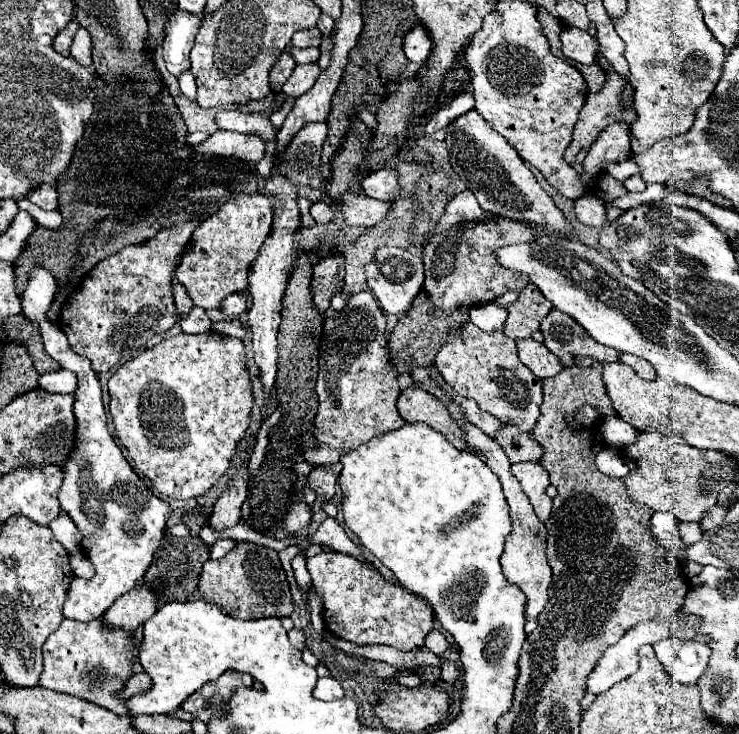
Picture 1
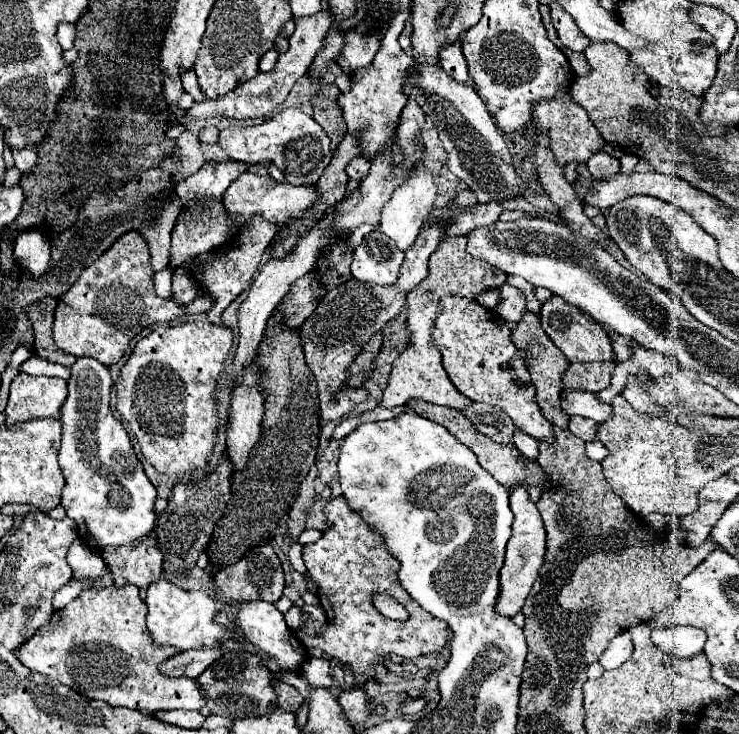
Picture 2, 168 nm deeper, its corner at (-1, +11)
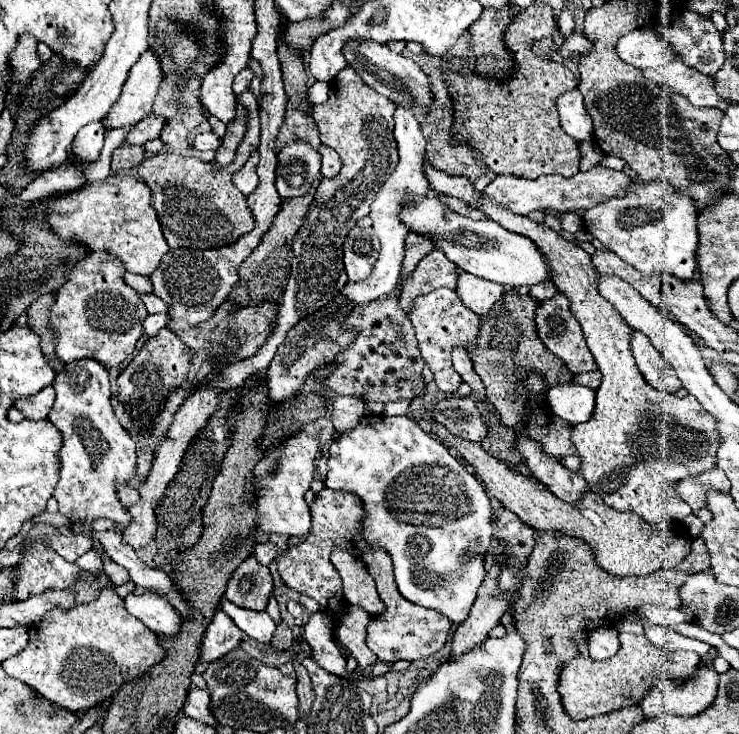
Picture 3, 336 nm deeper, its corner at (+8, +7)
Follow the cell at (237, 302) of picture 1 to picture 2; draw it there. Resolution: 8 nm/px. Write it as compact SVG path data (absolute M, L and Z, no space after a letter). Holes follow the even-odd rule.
M203 295L195 299L193 303L189 303L185 309L187 309L187 315L197 315L197 313L207 313L211 307L213 307L213 297Z

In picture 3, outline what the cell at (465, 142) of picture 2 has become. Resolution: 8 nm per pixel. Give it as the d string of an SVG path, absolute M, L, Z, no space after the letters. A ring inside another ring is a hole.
M348 41L342 49L348 67L352 67L366 85L370 85L380 95L388 97L390 101L398 101L402 105L424 105L426 109L432 105L434 95L430 91L430 79L426 73L412 61L402 55L396 55L388 49L388 45L370 43L370 41Z

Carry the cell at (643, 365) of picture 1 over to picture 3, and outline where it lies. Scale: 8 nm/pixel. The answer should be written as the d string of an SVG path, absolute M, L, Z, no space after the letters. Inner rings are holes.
M632 331L630 349L636 359L638 371L642 373L648 385L664 393L676 393L682 387L672 367L664 361L664 357L660 357L660 353L654 349L646 335L642 335L640 331Z

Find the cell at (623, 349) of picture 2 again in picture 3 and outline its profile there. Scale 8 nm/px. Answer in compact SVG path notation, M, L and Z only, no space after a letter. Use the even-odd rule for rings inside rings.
M424 161L424 177L432 191L458 197L468 207L478 209L488 219L500 223L504 229L528 237L540 249L544 261L548 261L556 287L568 297L570 309L578 319L602 373L602 383L596 389L594 415L586 423L574 425L570 435L576 455L580 457L580 471L590 489L612 509L634 511L650 523L682 521L690 515L692 509L678 499L674 483L716 467L716 451L720 445L716 421L708 413L700 413L696 397L686 395L680 399L676 395L660 393L642 379L630 351L630 333L634 329L620 317L620 313L616 313L616 309L612 309L612 303L600 297L596 269L590 255L576 243L552 231L548 225L536 223L526 215L516 215L484 197L482 191L474 189L468 177L448 175L434 169L428 161Z

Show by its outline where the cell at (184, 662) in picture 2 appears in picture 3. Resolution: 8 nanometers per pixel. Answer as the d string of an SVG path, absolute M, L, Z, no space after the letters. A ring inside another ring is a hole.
M218 607L214 613L212 623L206 629L206 635L202 639L202 663L212 663L232 651L240 641L244 641L246 635L240 633L240 629L234 625L234 621Z

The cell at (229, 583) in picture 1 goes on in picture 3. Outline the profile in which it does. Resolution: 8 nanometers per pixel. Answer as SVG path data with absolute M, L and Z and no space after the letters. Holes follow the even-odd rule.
M252 555L232 573L224 597L238 607L264 611L272 593L272 575Z

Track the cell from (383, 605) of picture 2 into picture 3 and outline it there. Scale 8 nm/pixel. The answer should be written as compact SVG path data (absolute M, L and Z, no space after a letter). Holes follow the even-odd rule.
M334 549L330 561L342 577L344 599L348 603L360 605L370 615L382 615L384 603L380 601L376 585L374 585L372 577L368 575L364 563L356 557L352 557L346 549Z

